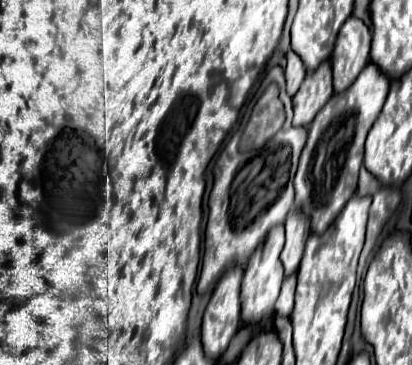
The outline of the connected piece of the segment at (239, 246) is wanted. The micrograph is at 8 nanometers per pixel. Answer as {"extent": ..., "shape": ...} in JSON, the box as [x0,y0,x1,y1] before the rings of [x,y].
{"extent":[196,67,308,295],"shape":[[[272,67],[266,71],[266,83],[278,83],[280,99],[286,107],[286,123],[276,133],[276,137],[260,151],[242,155],[238,153],[238,137],[226,143],[224,151],[220,151],[214,163],[214,187],[208,199],[208,223],[204,235],[204,257],[202,269],[196,283],[196,291],[204,295],[208,289],[216,285],[220,275],[230,265],[244,267],[252,251],[266,237],[268,229],[276,223],[284,223],[288,209],[294,205],[294,187],[292,177],[298,167],[300,153],[304,149],[304,139],[308,137],[304,127],[292,125],[292,99],[286,93],[284,69]]]}

